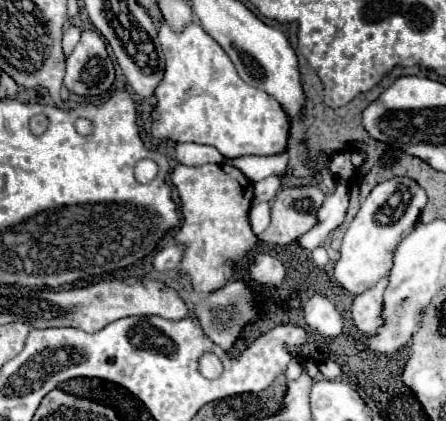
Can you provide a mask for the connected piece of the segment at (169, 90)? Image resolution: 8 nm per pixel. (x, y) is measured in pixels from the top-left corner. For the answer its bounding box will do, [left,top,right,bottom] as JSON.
[151,23,289,159]

